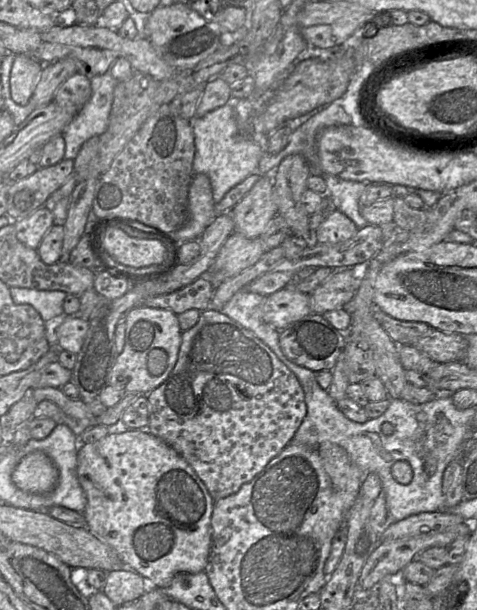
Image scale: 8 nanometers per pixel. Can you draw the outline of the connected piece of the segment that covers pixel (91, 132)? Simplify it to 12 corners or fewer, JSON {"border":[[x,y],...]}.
{"border":[[90,75],[90,99],[62,133],[64,159],[109,126],[118,80]]}

